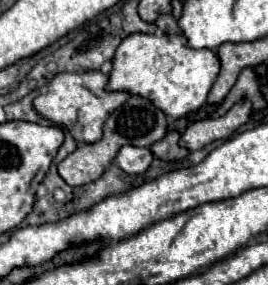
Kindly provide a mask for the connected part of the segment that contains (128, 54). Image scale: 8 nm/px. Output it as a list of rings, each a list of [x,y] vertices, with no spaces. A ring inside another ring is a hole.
[[[133,33],[121,41],[113,57],[113,69],[109,73],[109,83],[105,91],[127,91],[141,95],[167,117],[179,119],[187,113],[197,111],[209,95],[211,85],[219,73],[219,57],[211,49],[191,49],[185,47],[185,37],[181,35],[145,35]]]

